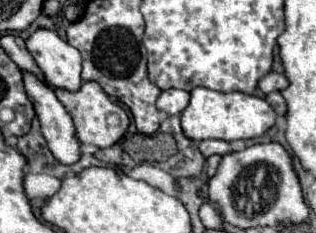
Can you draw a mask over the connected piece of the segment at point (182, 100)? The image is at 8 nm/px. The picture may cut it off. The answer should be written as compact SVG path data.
M166 89L160 93L156 107L168 115L180 115L190 101L190 93L182 89Z

